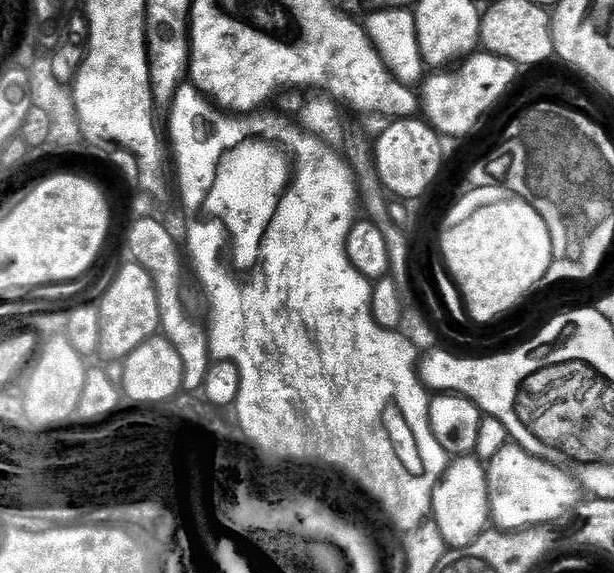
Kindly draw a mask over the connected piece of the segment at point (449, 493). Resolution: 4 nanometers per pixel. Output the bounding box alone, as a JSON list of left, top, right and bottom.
[433,455,491,547]

